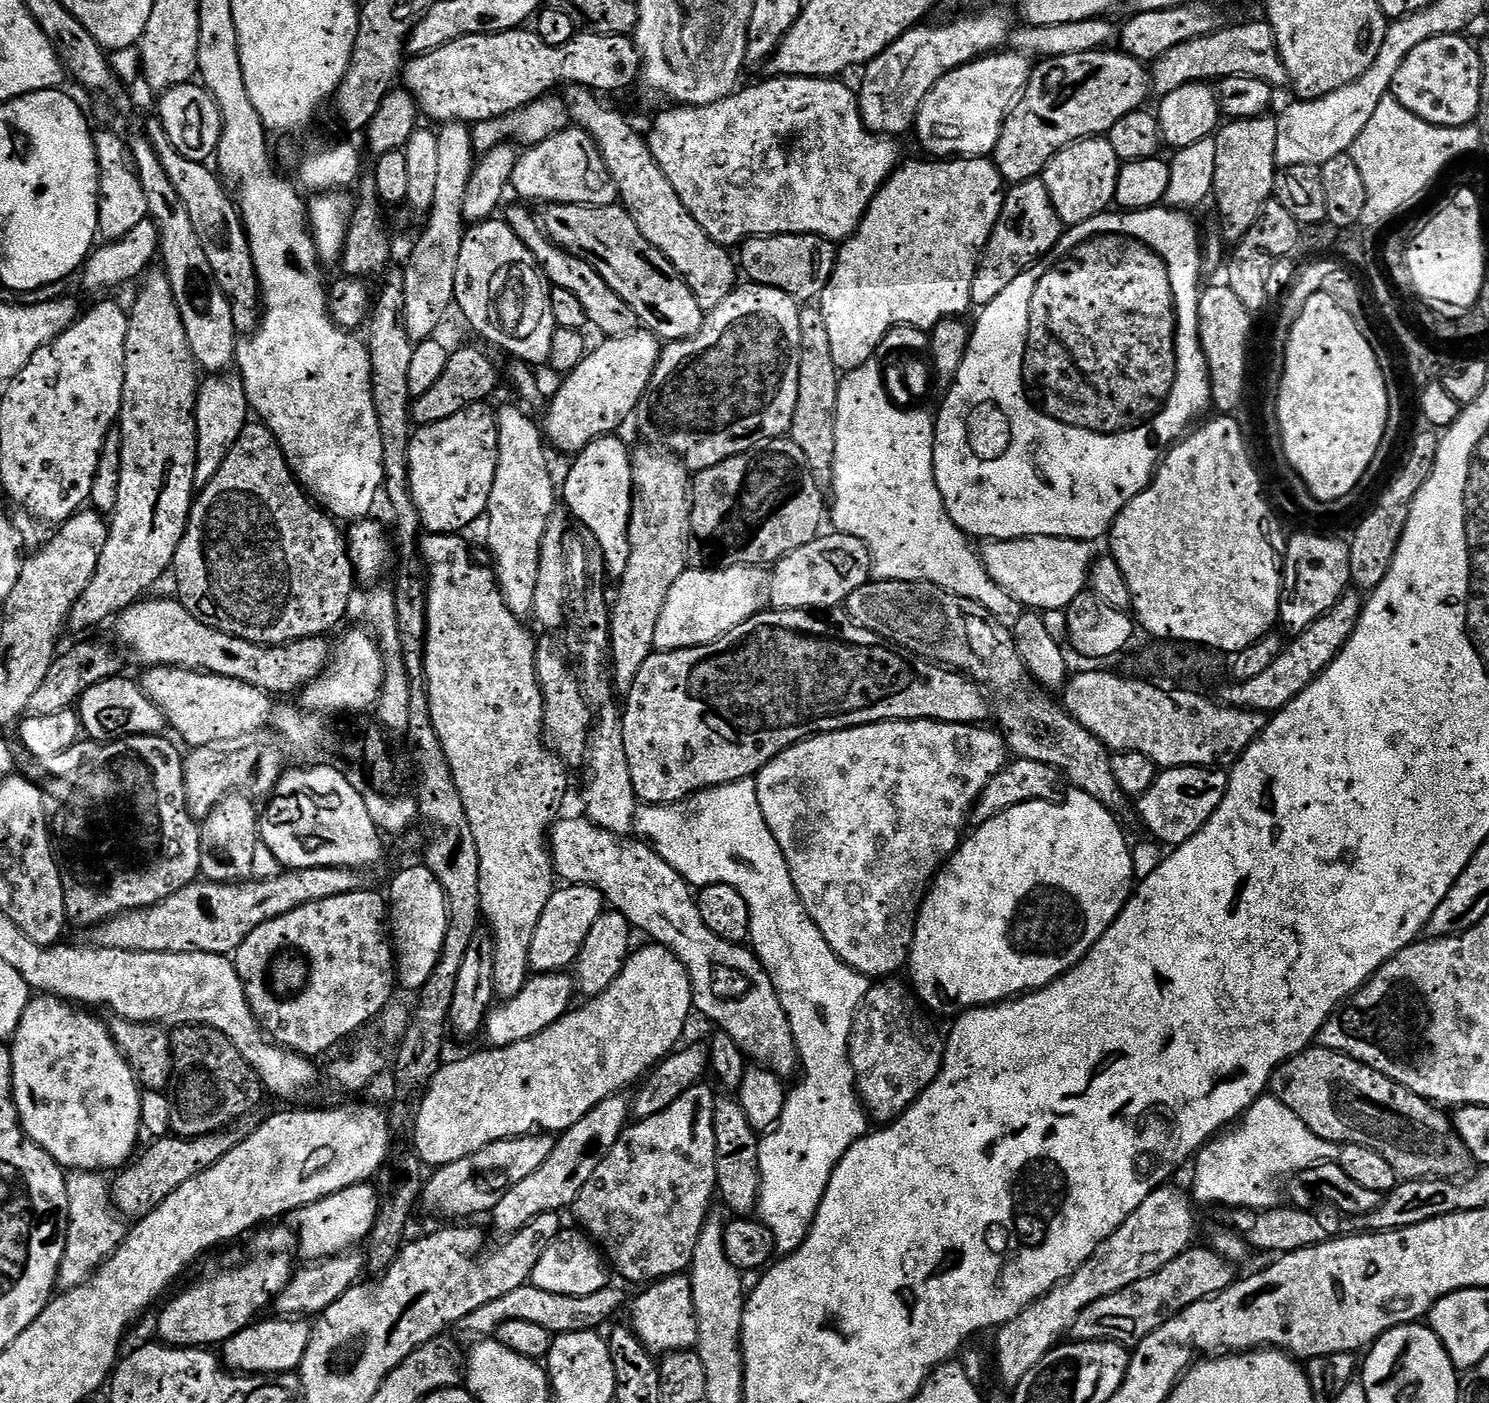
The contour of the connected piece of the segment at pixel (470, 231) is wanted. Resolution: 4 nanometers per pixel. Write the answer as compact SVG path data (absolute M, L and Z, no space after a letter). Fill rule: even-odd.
M493 218L473 224L465 231L462 250L458 254L458 270L454 274L455 307L460 307L468 324L484 340L496 348L516 356L517 361L533 366L547 365L550 358L550 338L554 338L557 327L554 310L550 310L550 285L536 266L534 254L522 246L520 239L510 230L507 219Z

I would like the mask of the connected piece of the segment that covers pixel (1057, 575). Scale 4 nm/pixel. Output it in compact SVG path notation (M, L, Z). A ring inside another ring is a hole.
M1031 536L1021 540L989 540L979 549L980 560L984 569L1020 604L1028 610L1039 610L1041 613L1063 608L1067 610L1089 587L1090 573L1094 563L1093 545L1082 540L1067 540L1057 536Z

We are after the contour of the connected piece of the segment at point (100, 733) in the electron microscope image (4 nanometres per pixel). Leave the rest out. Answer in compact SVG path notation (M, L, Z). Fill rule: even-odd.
M123 675L112 676L90 686L86 694L82 694L78 705L80 722L83 731L97 742L108 742L121 736L154 736L165 731L166 721L162 710L154 706L135 679L124 679Z

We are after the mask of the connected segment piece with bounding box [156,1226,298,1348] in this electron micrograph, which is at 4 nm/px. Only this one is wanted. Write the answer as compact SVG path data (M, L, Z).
M280 1226L265 1227L251 1237L253 1240L248 1244L244 1264L220 1268L205 1280L190 1285L185 1292L178 1293L156 1320L156 1332L160 1335L157 1337L169 1348L220 1346L253 1323L261 1315L259 1312L267 1304L269 1307L276 1295L292 1281L294 1273L292 1252L294 1256L298 1248L297 1233L288 1226L276 1227Z

